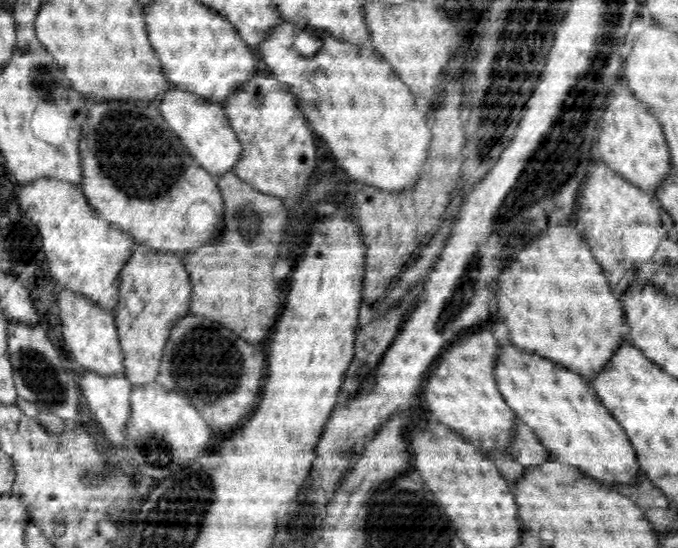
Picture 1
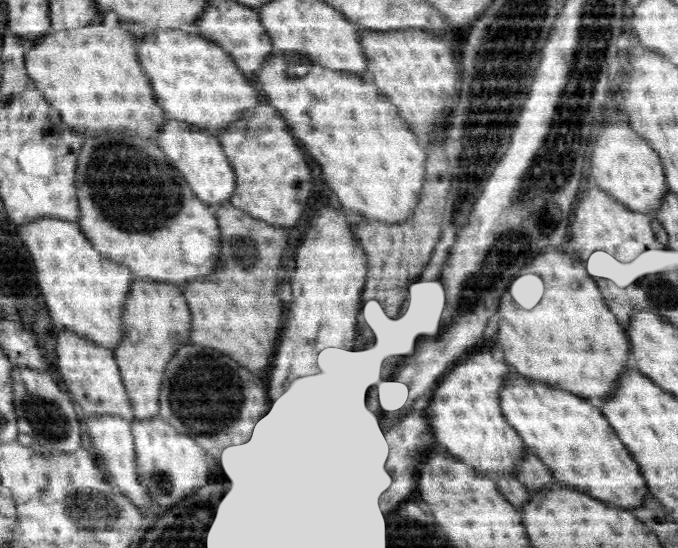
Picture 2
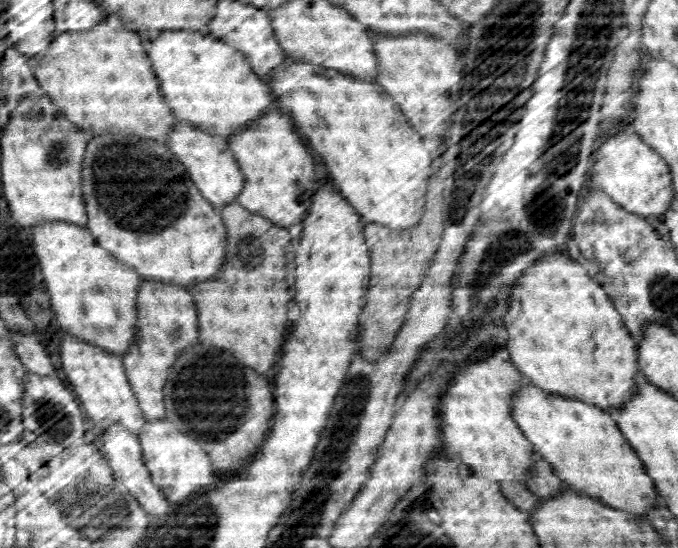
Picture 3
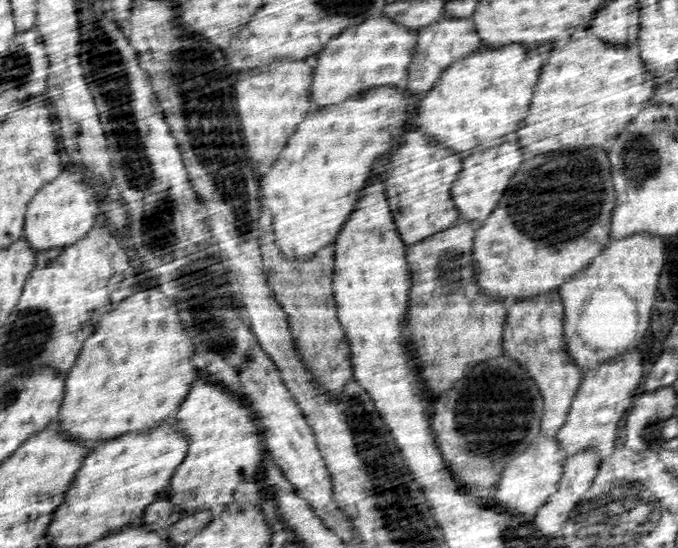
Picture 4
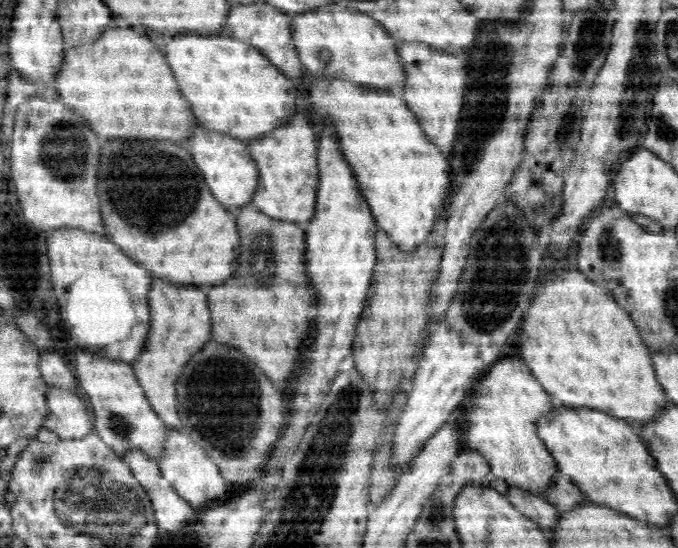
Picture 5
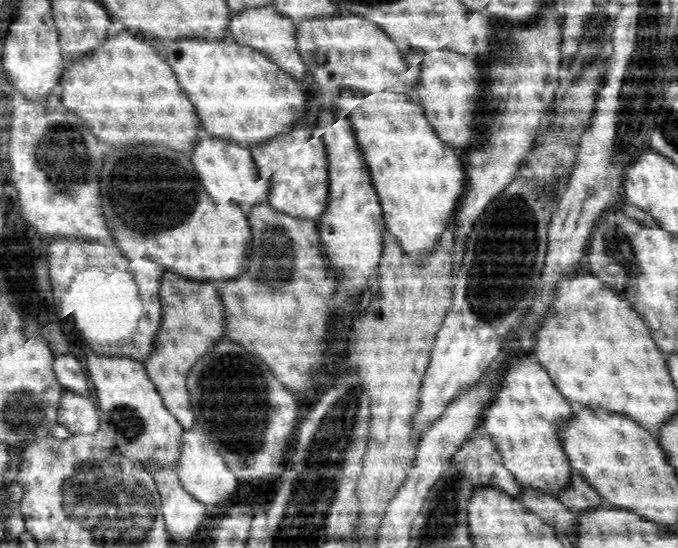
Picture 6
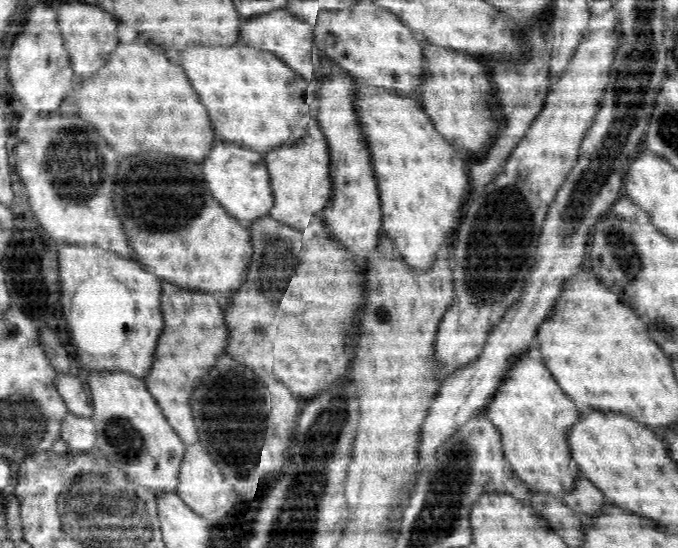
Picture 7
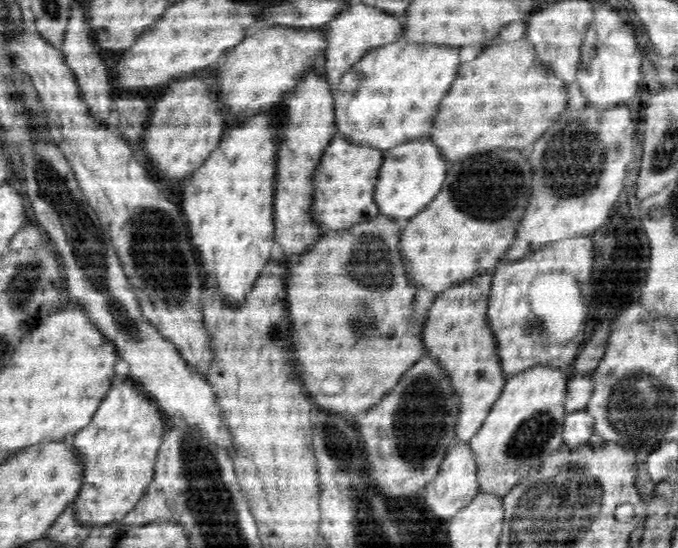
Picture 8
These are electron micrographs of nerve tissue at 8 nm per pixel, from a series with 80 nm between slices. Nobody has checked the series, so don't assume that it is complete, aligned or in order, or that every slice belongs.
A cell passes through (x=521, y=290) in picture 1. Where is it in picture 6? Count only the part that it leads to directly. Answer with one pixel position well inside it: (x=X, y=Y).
(x=599, y=353)

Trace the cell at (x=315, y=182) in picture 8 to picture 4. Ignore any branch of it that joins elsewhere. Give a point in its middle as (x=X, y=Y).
(x=417, y=179)

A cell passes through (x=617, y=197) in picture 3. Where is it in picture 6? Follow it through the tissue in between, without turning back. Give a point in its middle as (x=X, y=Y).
(x=654, y=184)

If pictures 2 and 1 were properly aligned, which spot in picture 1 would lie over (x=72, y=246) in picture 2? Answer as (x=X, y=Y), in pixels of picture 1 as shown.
(x=81, y=212)

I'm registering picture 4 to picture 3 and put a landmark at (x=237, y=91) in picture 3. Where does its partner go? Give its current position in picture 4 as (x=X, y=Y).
(x=462, y=106)

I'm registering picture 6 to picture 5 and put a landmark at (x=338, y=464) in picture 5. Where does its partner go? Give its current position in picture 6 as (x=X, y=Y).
(x=343, y=460)

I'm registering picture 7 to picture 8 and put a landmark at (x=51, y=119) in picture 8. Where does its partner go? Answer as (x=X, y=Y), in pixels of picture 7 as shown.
(x=602, y=95)

